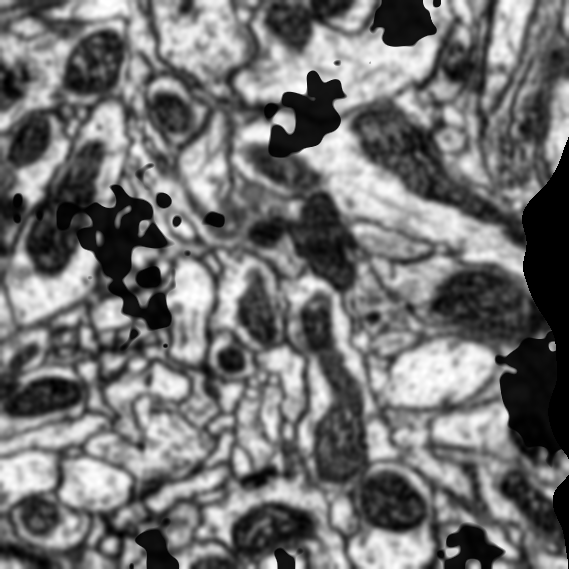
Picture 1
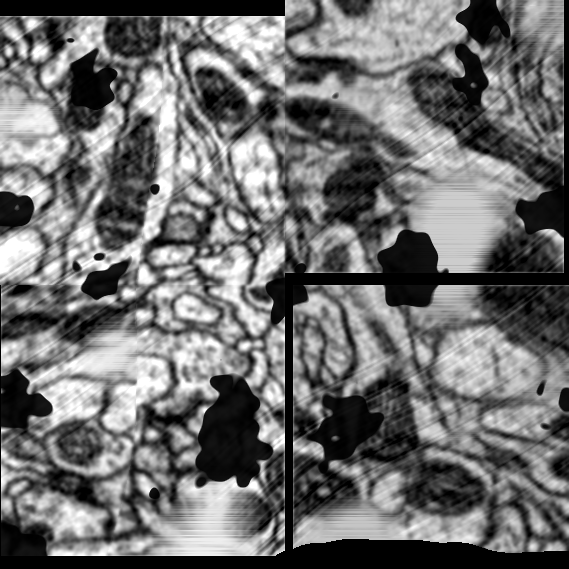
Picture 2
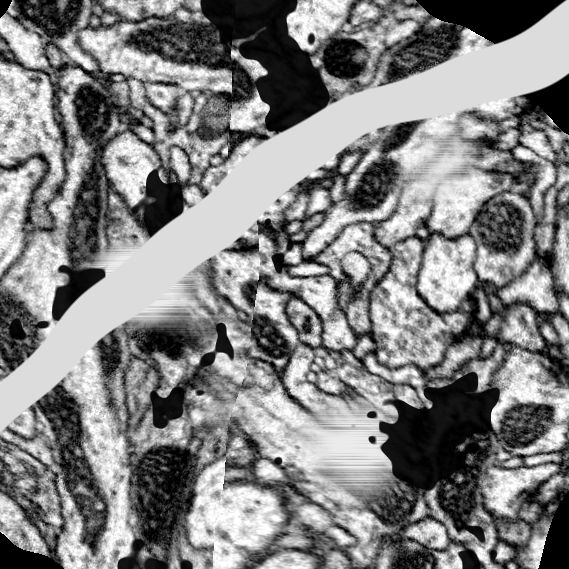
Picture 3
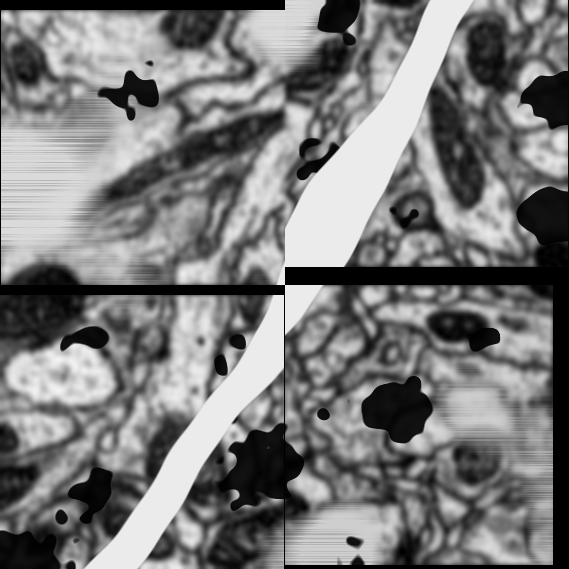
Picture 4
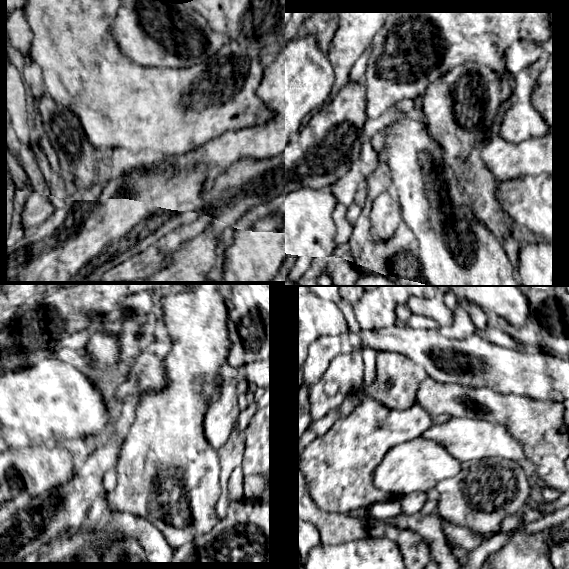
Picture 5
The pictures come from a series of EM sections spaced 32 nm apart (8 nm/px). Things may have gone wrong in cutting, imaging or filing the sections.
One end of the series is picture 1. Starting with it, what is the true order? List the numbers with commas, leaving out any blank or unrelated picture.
1, 2, 3, 4, 5

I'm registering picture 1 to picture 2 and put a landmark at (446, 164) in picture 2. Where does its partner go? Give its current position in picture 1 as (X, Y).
(394, 214)

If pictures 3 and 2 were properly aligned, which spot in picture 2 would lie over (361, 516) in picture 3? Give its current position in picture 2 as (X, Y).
(426, 425)

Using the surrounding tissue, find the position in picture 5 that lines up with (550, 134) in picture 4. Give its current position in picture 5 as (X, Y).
(541, 184)

